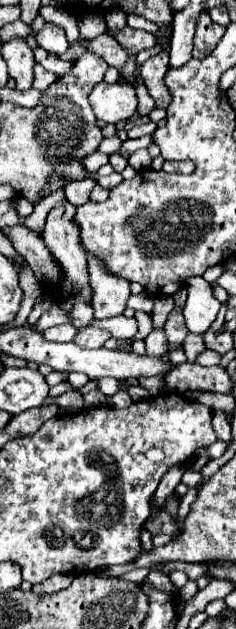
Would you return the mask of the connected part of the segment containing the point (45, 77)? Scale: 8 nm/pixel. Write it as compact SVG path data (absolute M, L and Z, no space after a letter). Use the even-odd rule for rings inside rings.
M36 64L34 72L36 72L36 76L34 76L34 88L36 90L46 90L50 84L54 84L58 80L58 76L54 76L52 72L46 72L40 64Z

